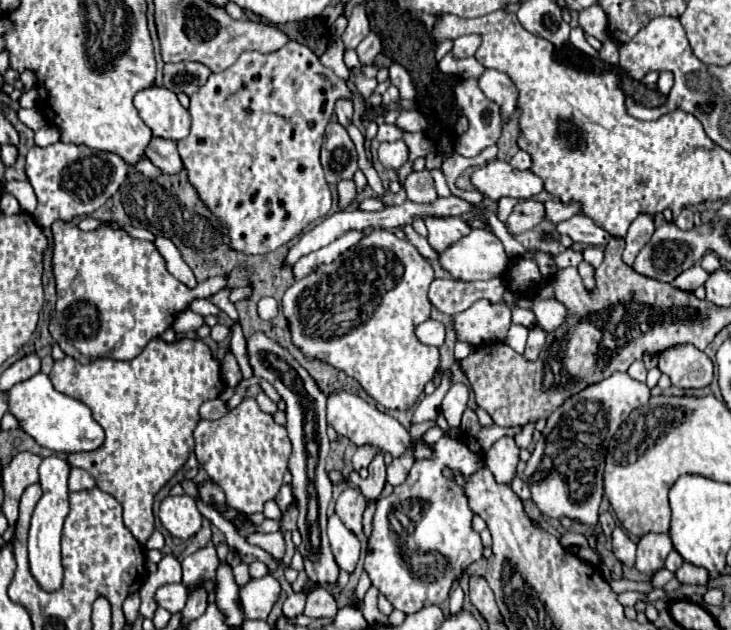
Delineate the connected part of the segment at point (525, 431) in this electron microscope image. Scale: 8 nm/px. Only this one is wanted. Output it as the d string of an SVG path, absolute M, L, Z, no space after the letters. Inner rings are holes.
M532 422L532 424L526 424L514 438L516 438L516 444L520 446L520 448L528 448L530 446L530 442L532 442L532 434L534 434L534 428L536 428L536 422Z

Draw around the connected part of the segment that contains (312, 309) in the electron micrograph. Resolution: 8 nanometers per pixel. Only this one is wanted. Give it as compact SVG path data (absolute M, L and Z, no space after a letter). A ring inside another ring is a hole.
M382 228L372 230L364 236L364 240L360 240L360 244L356 244L356 248L350 248L332 264L320 266L316 272L288 288L282 300L282 312L288 320L292 344L298 346L306 358L322 360L324 364L358 380L366 394L384 408L408 410L416 404L426 382L434 378L440 364L438 348L420 344L414 334L416 324L422 324L430 318L432 302L428 300L428 286L432 280L432 266L412 244L408 244L408 240L400 240ZM342 286L358 286L358 290L344 294L342 300L338 298L342 294Z

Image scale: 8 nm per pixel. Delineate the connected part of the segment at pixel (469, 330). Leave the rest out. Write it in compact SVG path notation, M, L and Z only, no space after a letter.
M478 300L468 310L454 314L458 340L472 342L476 348L504 342L510 322L512 310L506 304L494 304L490 300Z

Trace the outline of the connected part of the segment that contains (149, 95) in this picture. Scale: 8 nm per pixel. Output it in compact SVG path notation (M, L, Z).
M164 86L144 88L134 96L134 106L154 136L174 142L188 136L190 114L172 90Z

